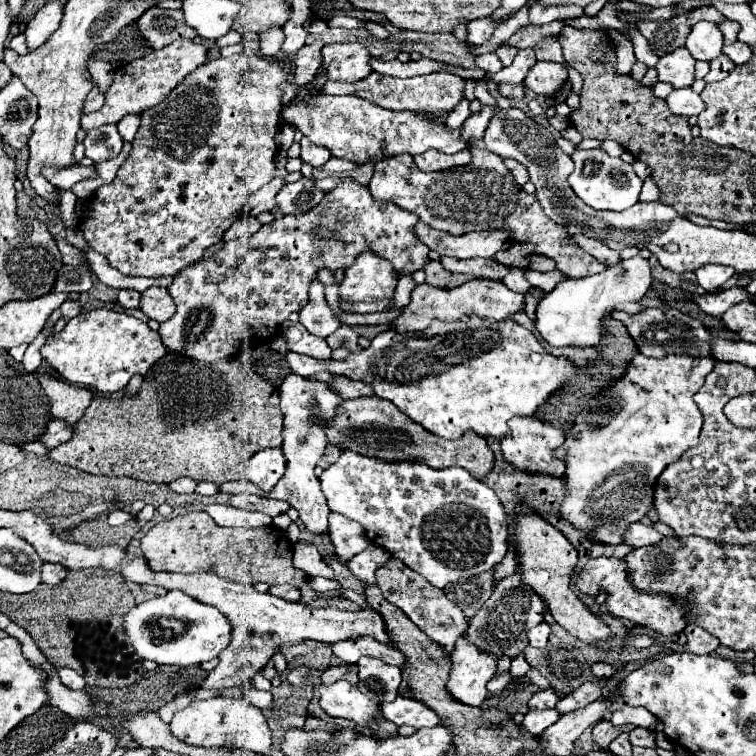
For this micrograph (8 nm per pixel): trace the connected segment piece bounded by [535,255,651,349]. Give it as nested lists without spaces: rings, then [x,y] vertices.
[[[641,255],[619,261],[613,267],[607,267],[599,275],[571,279],[565,277],[549,293],[543,293],[543,299],[535,311],[535,327],[541,337],[553,347],[599,347],[605,327],[603,319],[619,303],[639,303],[651,287],[651,269],[649,261]]]

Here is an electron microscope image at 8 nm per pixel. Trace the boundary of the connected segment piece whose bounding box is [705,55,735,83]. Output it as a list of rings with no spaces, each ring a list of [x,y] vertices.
[[[719,55],[715,59],[711,59],[711,71],[705,75],[705,81],[707,83],[713,83],[713,81],[721,81],[725,79],[735,67],[731,65],[731,61],[727,61],[727,57]]]

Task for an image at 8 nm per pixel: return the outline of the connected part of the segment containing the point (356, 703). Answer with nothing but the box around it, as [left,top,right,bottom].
[321,681,379,727]

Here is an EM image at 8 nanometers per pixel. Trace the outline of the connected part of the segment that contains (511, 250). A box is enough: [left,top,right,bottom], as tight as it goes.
[495,243,531,267]

